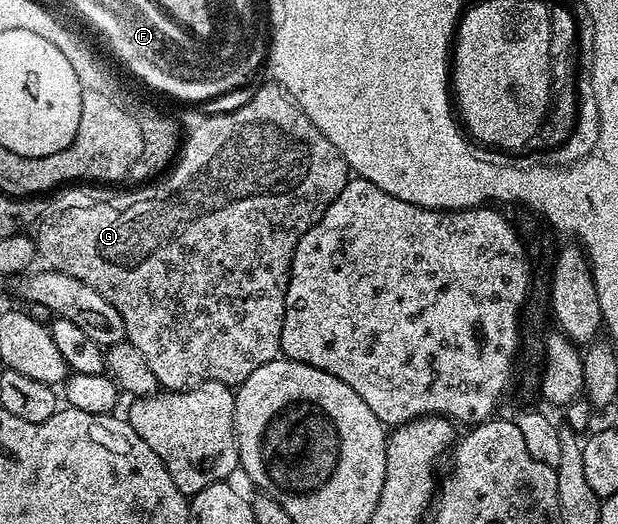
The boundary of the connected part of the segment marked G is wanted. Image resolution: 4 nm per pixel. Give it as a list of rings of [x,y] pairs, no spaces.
[[[275,82],[267,83],[268,84],[262,85],[245,104],[240,104],[237,108],[230,109],[229,112],[226,112],[226,110],[216,110],[216,120],[208,120],[208,124],[204,124],[204,128],[200,128],[200,132],[196,132],[196,136],[192,136],[192,140],[184,140],[178,152],[178,159],[174,164],[174,168],[177,168],[180,172],[169,171],[159,182],[152,182],[147,186],[137,187],[140,188],[137,192],[115,192],[115,190],[112,189],[115,187],[112,186],[85,187],[88,189],[86,189],[81,196],[74,197],[72,205],[70,205],[69,208],[61,207],[59,211],[57,211],[54,219],[49,223],[53,224],[44,232],[44,244],[42,240],[43,259],[45,256],[45,258],[52,263],[49,265],[51,265],[55,271],[70,274],[70,278],[78,278],[78,282],[86,282],[86,286],[94,286],[94,290],[98,290],[98,294],[102,294],[102,298],[106,298],[106,302],[110,302],[110,306],[114,306],[114,310],[118,310],[118,314],[122,314],[126,340],[133,344],[139,353],[146,358],[150,364],[150,369],[154,370],[154,374],[157,375],[161,389],[183,390],[189,386],[199,386],[203,384],[205,380],[222,382],[229,386],[239,386],[243,380],[250,378],[250,374],[254,374],[254,370],[258,370],[258,366],[266,366],[266,362],[277,359],[277,357],[281,355],[280,339],[282,338],[282,324],[284,322],[284,315],[286,314],[286,290],[288,289],[288,275],[292,269],[294,250],[298,246],[302,234],[306,234],[306,230],[310,230],[310,226],[314,226],[320,221],[322,214],[326,214],[330,202],[334,202],[334,198],[338,198],[338,194],[342,194],[342,190],[348,185],[350,169],[346,158],[342,158],[338,146],[334,146],[334,142],[330,142],[330,138],[326,138],[326,134],[322,134],[322,130],[318,130],[318,126],[314,126],[314,122],[310,122],[310,118],[304,113],[303,107],[283,86]]]

